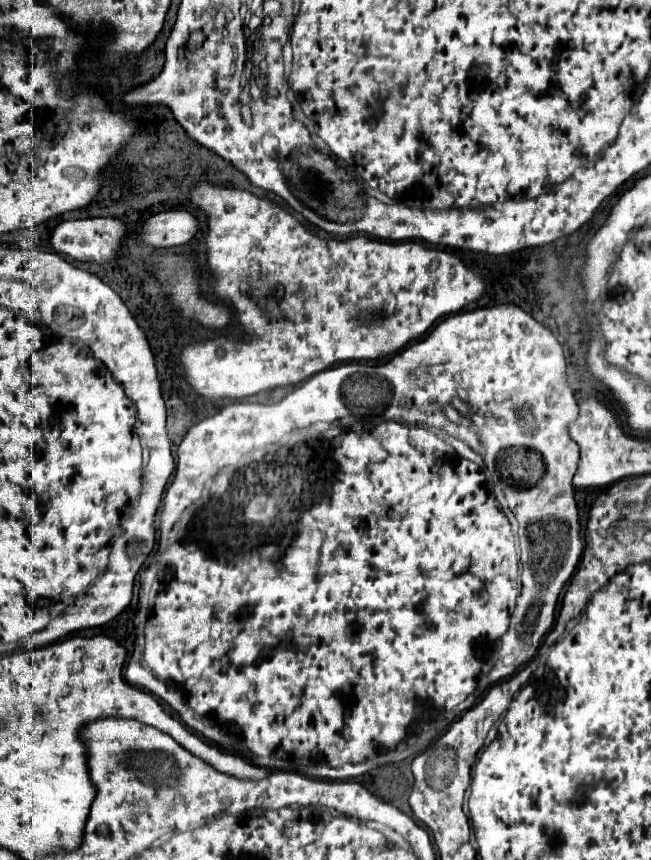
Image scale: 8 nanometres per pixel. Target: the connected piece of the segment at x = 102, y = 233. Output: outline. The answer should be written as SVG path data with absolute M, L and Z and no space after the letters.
M94 217L94 219L76 219L76 221L64 221L52 231L52 247L56 253L68 255L76 261L96 261L106 263L116 257L116 249L120 245L120 239L124 237L126 229L118 219L112 217Z

